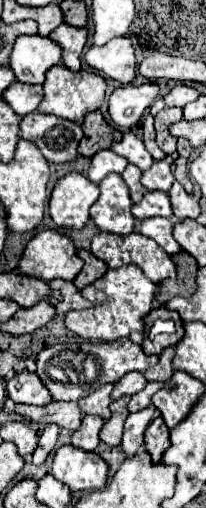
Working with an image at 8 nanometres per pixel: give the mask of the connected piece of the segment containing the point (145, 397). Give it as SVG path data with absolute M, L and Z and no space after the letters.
M146 383L146 387L128 401L128 411L134 413L134 411L142 411L142 409L150 407L150 399L156 391L160 391L160 387L162 387L162 383Z

